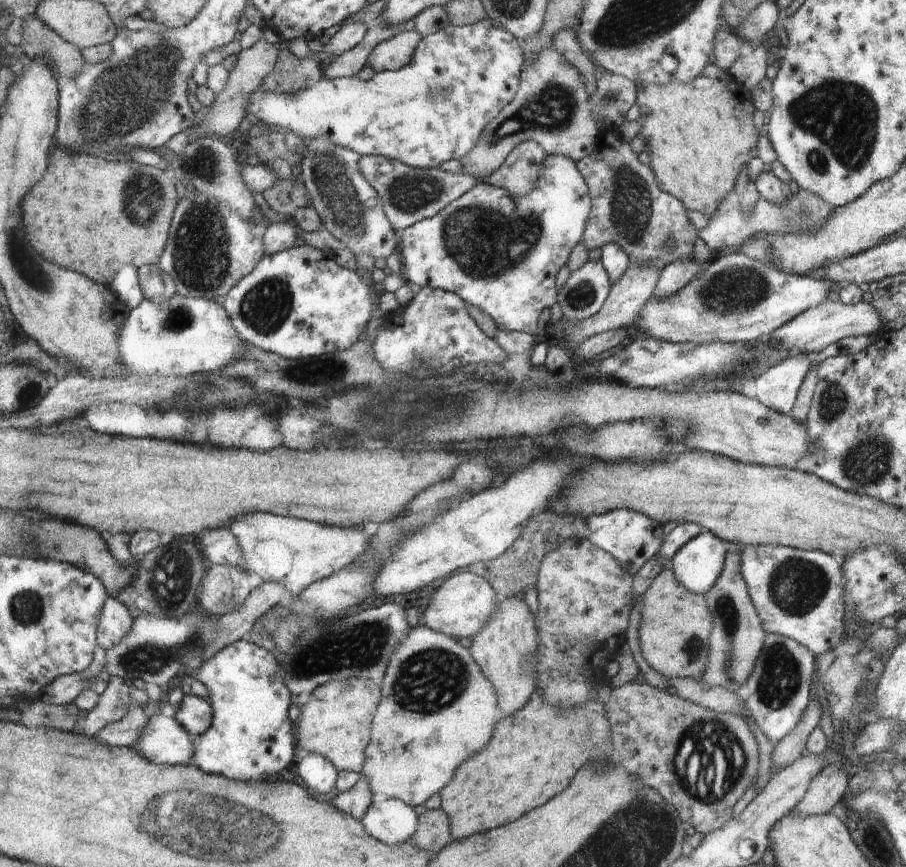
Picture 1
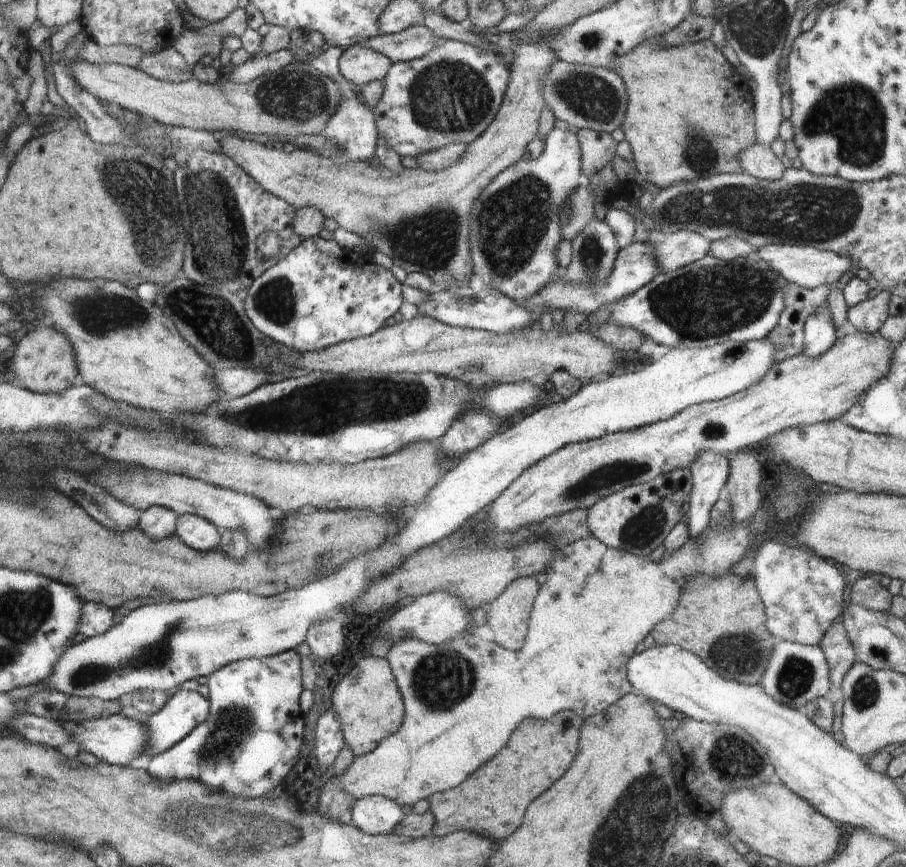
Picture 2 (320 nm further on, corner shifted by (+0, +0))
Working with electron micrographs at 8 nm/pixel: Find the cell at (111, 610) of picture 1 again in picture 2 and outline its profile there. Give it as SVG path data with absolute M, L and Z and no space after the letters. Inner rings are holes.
M86 601L83 603L82 618L78 632L87 637L100 636L113 628L115 611L102 603Z

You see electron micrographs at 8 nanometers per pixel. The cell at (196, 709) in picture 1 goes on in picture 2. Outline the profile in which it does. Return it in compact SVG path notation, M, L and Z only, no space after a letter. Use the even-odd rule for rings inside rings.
M178 690L166 704L144 723L150 731L146 756L156 756L186 738L206 720L209 702L198 691Z

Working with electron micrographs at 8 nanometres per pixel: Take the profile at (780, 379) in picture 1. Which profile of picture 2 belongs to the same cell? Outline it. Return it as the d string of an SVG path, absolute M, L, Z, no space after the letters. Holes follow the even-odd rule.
M824 302L805 321L804 350L800 355L815 357L830 350L838 339L837 329L826 302Z

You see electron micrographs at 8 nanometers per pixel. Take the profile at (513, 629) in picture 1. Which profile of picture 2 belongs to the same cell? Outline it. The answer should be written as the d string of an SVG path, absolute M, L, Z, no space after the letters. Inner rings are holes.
M520 577L512 581L495 601L488 604L485 616L492 629L494 642L509 651L523 648L530 628L534 598L539 592L538 582L534 577Z

